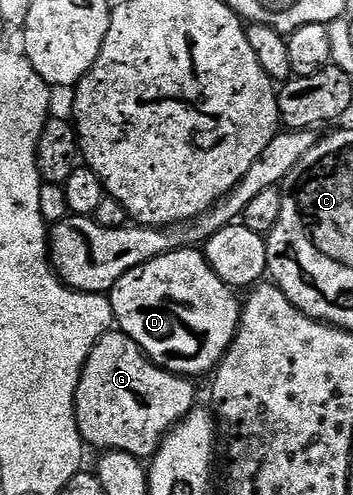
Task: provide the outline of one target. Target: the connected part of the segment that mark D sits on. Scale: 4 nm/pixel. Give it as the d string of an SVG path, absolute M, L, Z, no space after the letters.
M197 248L172 250L158 258L146 262L144 266L131 268L113 285L107 297L113 309L113 321L122 334L131 336L135 344L159 368L181 378L197 380L200 374L212 375L221 358L229 350L239 328L242 303L237 302L234 287L229 286L211 268L204 253Z

